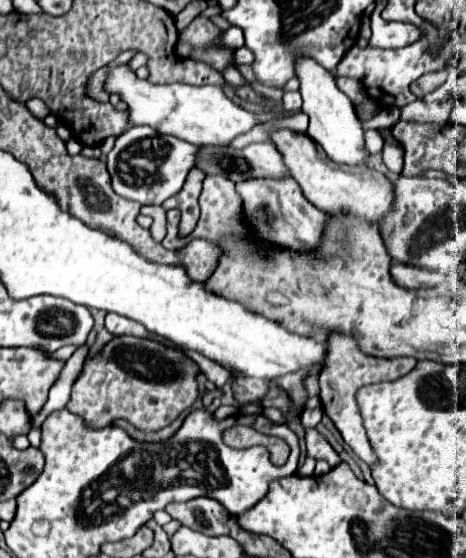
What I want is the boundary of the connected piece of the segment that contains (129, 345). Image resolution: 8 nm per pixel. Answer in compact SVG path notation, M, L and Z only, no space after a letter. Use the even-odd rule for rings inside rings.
M132 335L114 337L96 359L92 359L90 363L84 365L80 377L74 381L72 397L66 405L66 409L76 415L82 415L84 421L92 427L106 427L106 425L114 423L116 419L128 419L138 429L158 431L158 429L166 427L168 423L172 423L182 411L192 407L192 403L198 397L198 383L196 383L198 373L200 373L198 365L176 349L164 347L150 339L132 337Z

